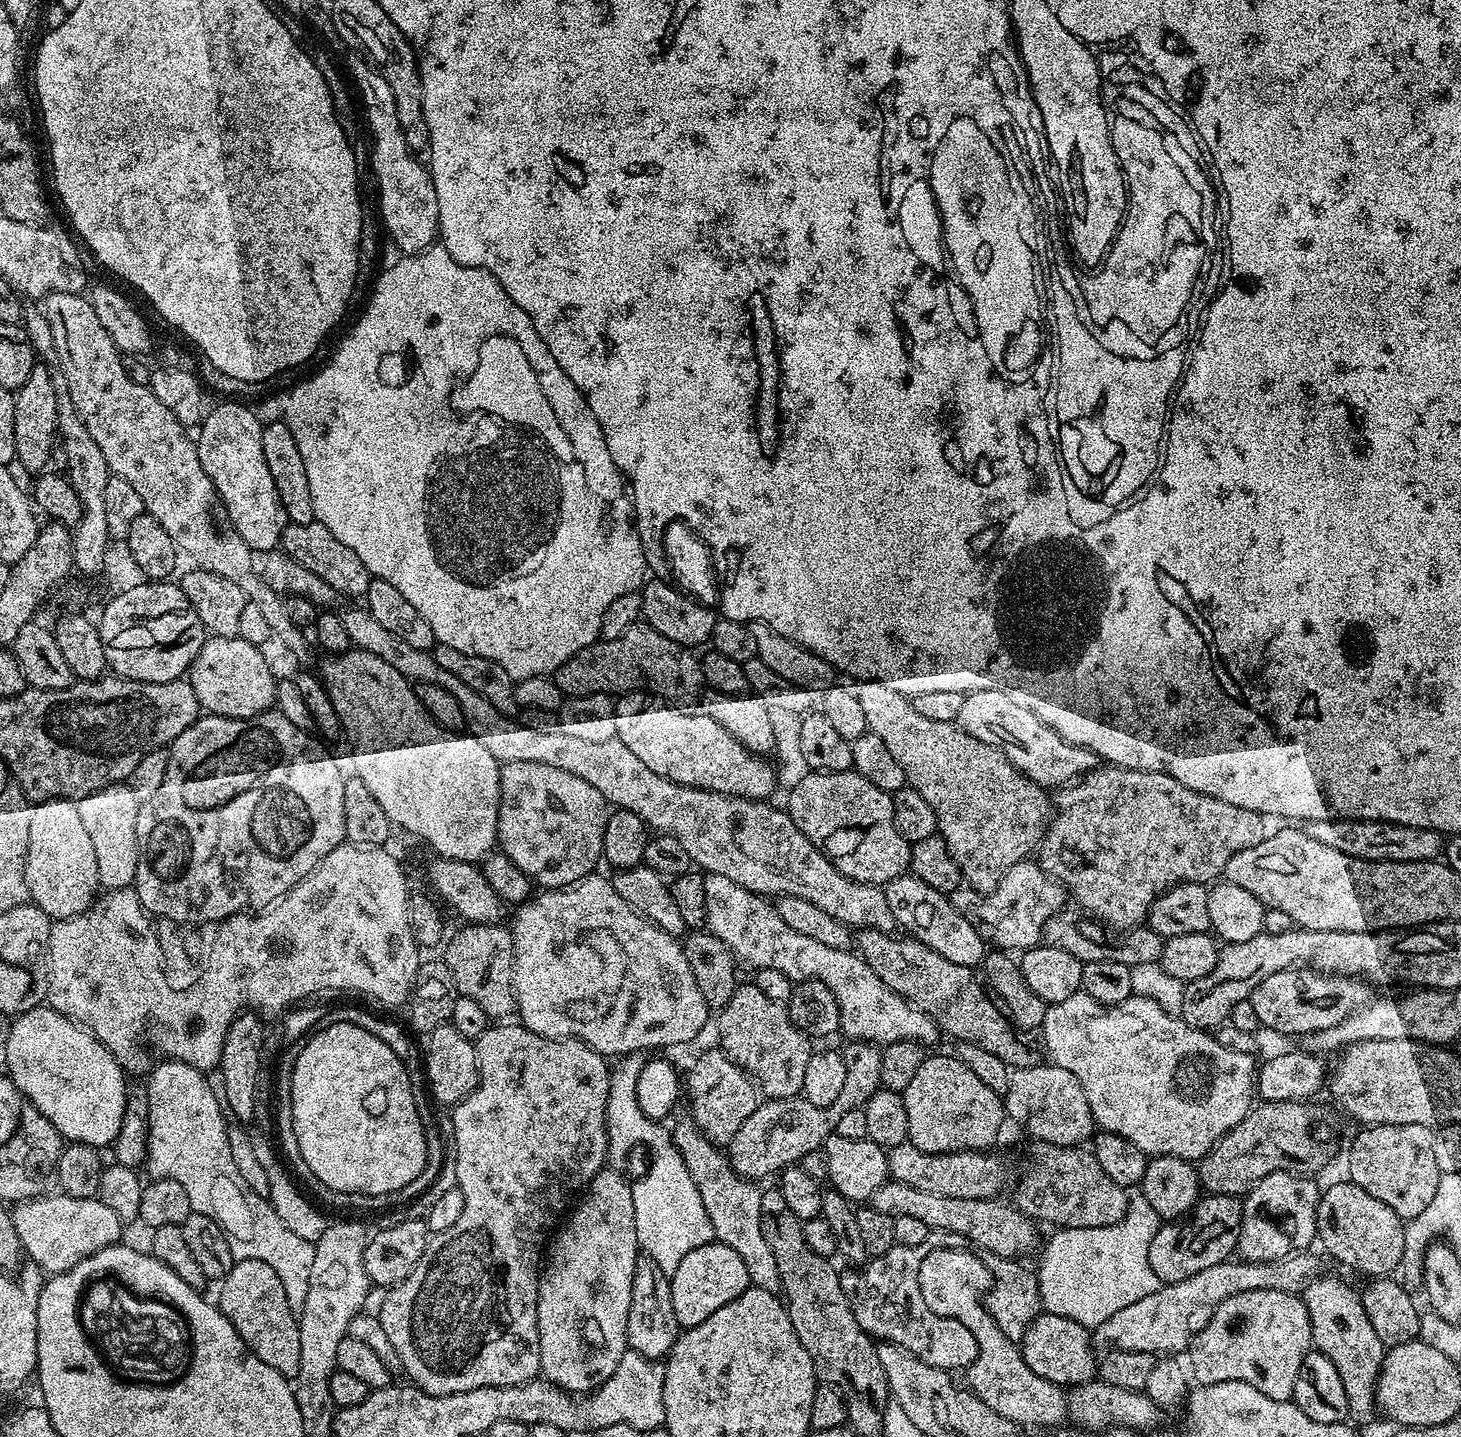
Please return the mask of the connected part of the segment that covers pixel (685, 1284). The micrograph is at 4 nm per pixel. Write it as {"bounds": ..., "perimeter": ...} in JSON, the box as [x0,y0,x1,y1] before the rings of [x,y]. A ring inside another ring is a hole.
{"bounds":[670,1242,750,1329],"perimeter":[[[713,1242],[706,1246],[698,1246],[698,1250],[690,1250],[682,1262],[678,1262],[678,1270],[670,1274],[670,1298],[674,1298],[674,1318],[678,1318],[681,1329],[698,1326],[698,1322],[706,1322],[714,1310],[722,1310],[726,1302],[734,1302],[738,1294],[750,1287],[746,1274],[746,1265],[742,1258],[730,1246]]]}

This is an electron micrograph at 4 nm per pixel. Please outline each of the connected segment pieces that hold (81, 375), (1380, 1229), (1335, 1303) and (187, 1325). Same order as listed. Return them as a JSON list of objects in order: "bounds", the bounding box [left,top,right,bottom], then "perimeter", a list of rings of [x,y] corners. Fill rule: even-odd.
[{"bounds":[42,292,312,659],"perimeter":[[[52,292],[44,297],[42,311],[50,322],[50,334],[54,334],[54,346],[60,356],[60,364],[76,413],[80,415],[82,422],[86,422],[86,430],[90,430],[94,442],[98,442],[102,455],[106,457],[109,473],[126,478],[126,482],[130,482],[130,486],[138,490],[145,513],[160,523],[162,530],[170,534],[177,549],[183,555],[185,552],[195,567],[222,574],[222,578],[230,578],[230,582],[238,582],[242,594],[262,609],[262,615],[272,627],[273,637],[277,641],[280,639],[298,659],[310,659],[312,652],[308,649],[307,638],[304,637],[307,636],[305,629],[290,622],[290,617],[286,614],[284,596],[275,592],[259,571],[252,572],[252,548],[246,546],[246,542],[242,542],[242,538],[232,527],[223,526],[224,528],[216,532],[215,526],[212,525],[212,503],[215,505],[218,497],[206,470],[202,470],[202,462],[198,462],[196,442],[189,429],[180,424],[178,418],[174,418],[174,414],[170,414],[170,410],[162,406],[162,402],[158,402],[158,398],[154,398],[151,387],[138,386],[138,382],[130,382],[120,361],[121,353],[110,334],[106,334],[102,322],[98,322],[98,314],[94,314],[91,299],[75,292]]]},{"bounds":[1316,1178,1406,1278],"perimeter":[[[1341,1178],[1337,1184],[1326,1187],[1320,1193],[1320,1200],[1316,1203],[1316,1234],[1319,1243],[1324,1243],[1324,1248],[1340,1264],[1353,1268],[1356,1272],[1365,1272],[1368,1278],[1388,1278],[1391,1272],[1406,1259],[1404,1250],[1405,1221],[1401,1220],[1386,1202],[1378,1202],[1374,1194],[1366,1194],[1362,1186],[1352,1183],[1347,1178]]]},{"bounds":[1302,1275,1386,1421],"perimeter":[[[1324,1275],[1309,1280],[1302,1293],[1304,1305],[1310,1314],[1312,1342],[1315,1351],[1326,1354],[1326,1358],[1334,1362],[1334,1367],[1342,1378],[1349,1417],[1353,1421],[1368,1420],[1376,1408],[1376,1377],[1380,1374],[1386,1345],[1378,1338],[1378,1334],[1374,1334],[1370,1318],[1366,1318],[1360,1292],[1336,1276]]]},{"bounds":[72,1272,196,1388],"perimeter":[[[92,1272],[80,1292],[76,1292],[76,1304],[72,1304],[72,1316],[76,1316],[76,1328],[88,1344],[88,1352],[100,1360],[100,1368],[120,1384],[120,1388],[180,1388],[192,1368],[196,1368],[196,1328],[188,1320],[188,1312],[160,1296],[160,1292],[140,1292],[130,1288],[120,1302],[106,1308],[102,1296],[102,1272]]]}]

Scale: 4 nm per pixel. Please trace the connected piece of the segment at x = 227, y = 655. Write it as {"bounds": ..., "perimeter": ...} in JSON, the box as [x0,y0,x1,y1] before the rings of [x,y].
{"bounds":[190,636,278,718],"perimeter":[[[239,636],[205,639],[190,669],[192,689],[205,713],[226,718],[250,718],[273,707],[278,680],[272,677],[272,668],[260,652],[263,651],[257,645]]]}

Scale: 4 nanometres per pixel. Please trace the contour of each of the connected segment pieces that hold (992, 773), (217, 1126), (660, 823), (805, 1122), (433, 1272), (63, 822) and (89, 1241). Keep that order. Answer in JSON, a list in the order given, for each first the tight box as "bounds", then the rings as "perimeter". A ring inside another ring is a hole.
[{"bounds":[855,680,1054,892],"perimeter":[[[861,680],[855,694],[863,707],[867,731],[878,734],[902,766],[907,787],[918,790],[936,815],[937,833],[958,862],[963,883],[975,892],[993,892],[1006,870],[1029,859],[1043,841],[1054,815],[1049,793],[1028,780],[994,746],[970,738],[955,722],[933,722],[914,710],[911,699],[894,686]]]},{"bounds":[146,1060,315,1314],"perimeter":[[[164,1060],[153,1067],[147,1080],[148,1159],[146,1169],[148,1168],[149,1172],[147,1175],[157,1180],[170,1178],[186,1189],[192,1211],[206,1214],[206,1218],[214,1218],[214,1222],[218,1222],[218,1226],[222,1226],[225,1234],[231,1238],[230,1250],[233,1261],[257,1260],[266,1262],[266,1266],[272,1267],[274,1274],[278,1274],[278,1279],[282,1281],[282,1286],[286,1290],[290,1310],[299,1314],[302,1306],[306,1306],[306,1293],[310,1291],[310,1270],[314,1266],[315,1243],[303,1241],[293,1231],[288,1230],[268,1200],[256,1194],[238,1172],[231,1153],[230,1139],[227,1137],[230,1124],[229,1121],[224,1121],[226,1112],[222,1107],[222,1100],[210,1090],[207,1075],[201,1069],[190,1066],[186,1062]]]},{"bounds":[340,607,898,933],"perimeter":[[[367,607],[343,609],[340,617],[342,626],[346,626],[349,645],[355,646],[361,652],[374,654],[374,658],[382,658],[382,662],[394,666],[394,670],[398,670],[398,674],[402,674],[409,682],[415,682],[417,685],[437,684],[442,686],[442,690],[450,690],[450,694],[458,698],[458,706],[462,706],[467,735],[478,738],[478,742],[482,742],[482,746],[486,746],[486,750],[490,750],[490,754],[494,754],[494,758],[499,760],[501,765],[510,762],[542,762],[546,766],[558,766],[558,770],[566,770],[566,774],[574,774],[574,778],[582,778],[590,782],[590,786],[594,786],[594,790],[598,790],[598,794],[602,794],[602,798],[608,801],[613,809],[630,810],[638,814],[638,818],[642,818],[653,833],[678,838],[678,842],[682,842],[682,847],[686,849],[686,854],[690,854],[692,863],[697,869],[708,874],[722,874],[722,878],[730,878],[730,882],[738,882],[738,886],[755,892],[757,896],[806,898],[806,902],[814,902],[814,906],[826,910],[826,914],[834,914],[834,918],[838,918],[853,930],[873,928],[890,933],[897,931],[898,925],[894,914],[890,914],[890,906],[886,902],[883,887],[875,884],[859,884],[838,871],[829,862],[828,857],[812,845],[810,838],[806,838],[806,834],[798,830],[798,826],[783,807],[775,808],[772,802],[747,800],[741,796],[727,796],[721,792],[670,782],[670,778],[662,778],[662,774],[654,774],[654,770],[650,770],[646,762],[640,761],[622,741],[617,739],[610,742],[589,742],[559,730],[530,730],[530,726],[526,726],[519,719],[490,706],[490,702],[486,702],[486,698],[482,698],[478,690],[470,690],[470,686],[466,686],[462,678],[454,678],[454,674],[442,670],[442,666],[438,666],[432,652],[418,650],[407,642],[402,642],[402,638],[390,634],[390,630],[385,630],[376,621],[374,614],[368,612]]]},{"bounds":[726,1041,882,1182],"perimeter":[[[849,1041],[846,1046],[841,1053],[846,1064],[845,1085],[833,1105],[819,1108],[814,1106],[814,1102],[794,1096],[781,1100],[768,1098],[757,1103],[754,1114],[750,1114],[746,1122],[742,1122],[738,1134],[734,1134],[734,1138],[726,1145],[728,1161],[738,1175],[753,1182],[761,1182],[767,1176],[775,1177],[786,1168],[799,1165],[806,1153],[823,1149],[835,1133],[843,1114],[863,1107],[879,1091],[882,1060],[879,1047],[867,1041]]]},{"bounds":[378,1022,612,1396],"perimeter":[[[512,1022],[493,1023],[474,1042],[476,1060],[480,1063],[480,1082],[469,1096],[451,1109],[453,1128],[450,1144],[451,1147],[452,1144],[456,1147],[456,1180],[454,1180],[454,1184],[455,1187],[462,1190],[464,1195],[462,1215],[458,1217],[458,1222],[454,1222],[454,1226],[450,1226],[450,1230],[442,1230],[429,1239],[418,1266],[414,1266],[414,1270],[410,1270],[410,1274],[400,1284],[393,1284],[387,1289],[388,1297],[381,1302],[380,1309],[378,1309],[380,1325],[382,1330],[386,1330],[386,1338],[390,1338],[390,1346],[394,1346],[394,1350],[398,1354],[401,1369],[405,1373],[408,1371],[408,1376],[412,1379],[409,1381],[415,1387],[431,1396],[453,1396],[466,1390],[518,1386],[525,1384],[527,1380],[537,1379],[541,1375],[540,1339],[538,1338],[538,1290],[542,1275],[540,1247],[543,1246],[544,1239],[546,1239],[546,1244],[550,1233],[557,1227],[561,1217],[565,1215],[564,1207],[568,1203],[570,1203],[569,1205],[573,1203],[577,1193],[587,1185],[589,1180],[599,1174],[608,1159],[606,1106],[612,1081],[612,1072],[610,1067],[608,1068],[609,1061],[600,1053],[595,1052],[589,1044],[584,1044],[580,1040],[567,1038],[551,1040],[545,1036],[534,1034],[519,1022],[508,1023]]]},{"bounds":[26,800,98,921],"perimeter":[[[41,800],[32,804],[26,886],[29,901],[53,921],[82,914],[98,899],[98,861],[75,800]]]},{"bounds":[11,1194,122,1274],"perimeter":[[[45,1194],[35,1200],[17,1203],[11,1209],[14,1230],[18,1230],[21,1249],[31,1263],[45,1273],[55,1274],[70,1270],[103,1248],[112,1248],[120,1236],[122,1221],[110,1207],[93,1198],[70,1198],[63,1194]]]}]

